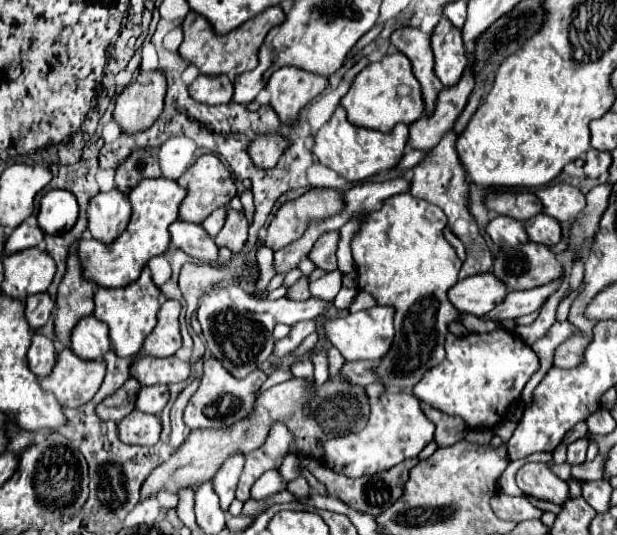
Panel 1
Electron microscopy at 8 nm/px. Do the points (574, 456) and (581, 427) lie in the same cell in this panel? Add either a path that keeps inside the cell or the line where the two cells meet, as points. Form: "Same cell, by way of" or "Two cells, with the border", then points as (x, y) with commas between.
Two cells, with the border (568, 446), (571, 445), (573, 441), (589, 438)

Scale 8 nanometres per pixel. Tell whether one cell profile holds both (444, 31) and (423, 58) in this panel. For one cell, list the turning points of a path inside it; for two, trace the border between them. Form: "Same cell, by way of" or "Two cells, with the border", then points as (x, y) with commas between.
Two cells, with the border (430, 33), (431, 49), (434, 55), (435, 75), (439, 78), (439, 81), (441, 81), (444, 87)

